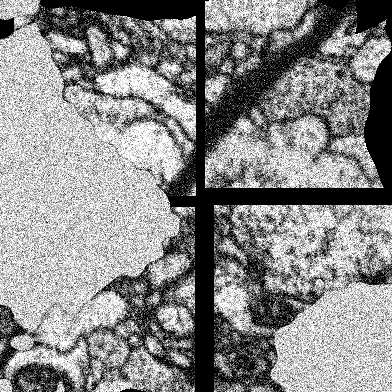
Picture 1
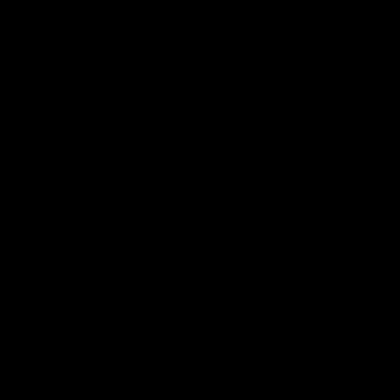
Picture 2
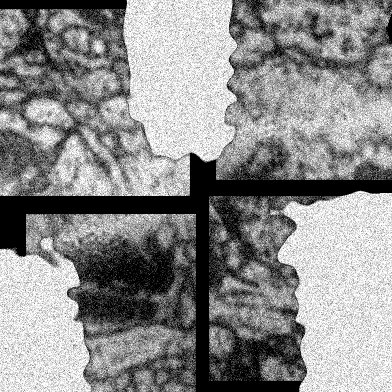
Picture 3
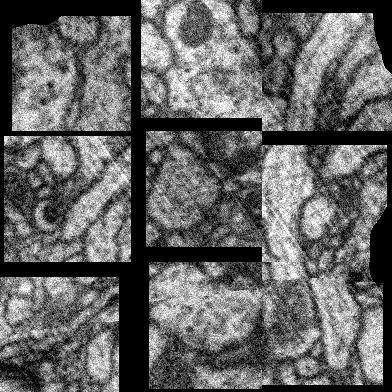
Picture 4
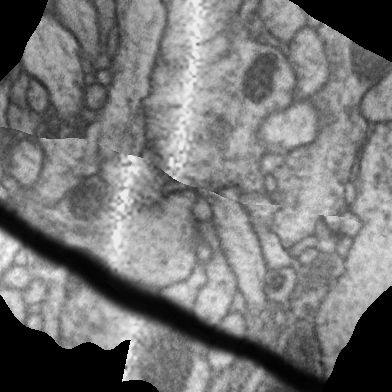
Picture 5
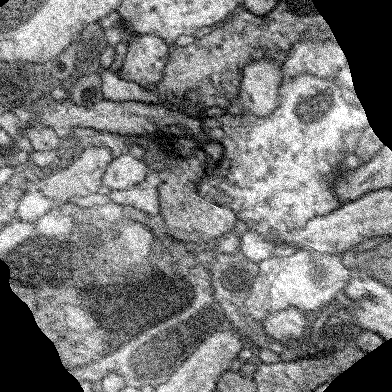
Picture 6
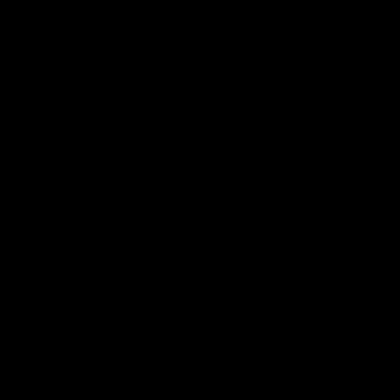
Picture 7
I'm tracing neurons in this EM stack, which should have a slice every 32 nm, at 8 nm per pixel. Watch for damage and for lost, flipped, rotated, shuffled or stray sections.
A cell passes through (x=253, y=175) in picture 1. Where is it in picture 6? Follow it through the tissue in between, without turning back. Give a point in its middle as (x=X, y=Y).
(x=277, y=173)

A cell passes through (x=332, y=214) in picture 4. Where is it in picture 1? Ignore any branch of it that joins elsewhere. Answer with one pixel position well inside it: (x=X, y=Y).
(x=175, y=320)

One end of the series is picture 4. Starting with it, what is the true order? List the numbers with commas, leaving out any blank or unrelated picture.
4, 3, 5, 6, 1

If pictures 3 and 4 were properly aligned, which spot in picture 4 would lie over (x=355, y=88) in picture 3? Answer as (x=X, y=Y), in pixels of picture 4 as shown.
(x=101, y=57)

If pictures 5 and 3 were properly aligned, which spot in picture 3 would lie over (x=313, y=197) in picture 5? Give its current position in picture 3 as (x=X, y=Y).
(x=275, y=88)

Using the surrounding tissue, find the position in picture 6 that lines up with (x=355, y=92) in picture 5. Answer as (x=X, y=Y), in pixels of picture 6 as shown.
(x=278, y=16)

